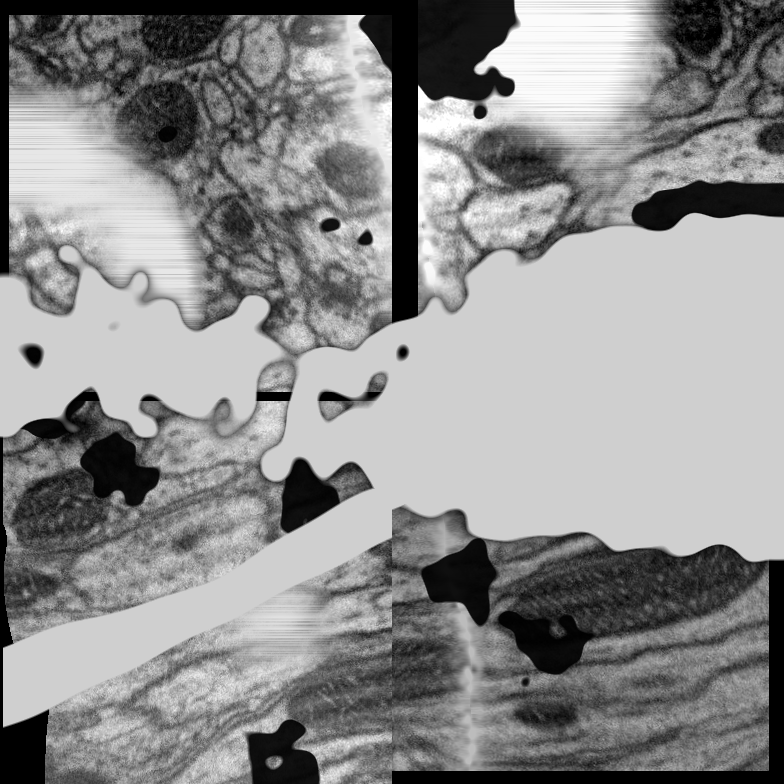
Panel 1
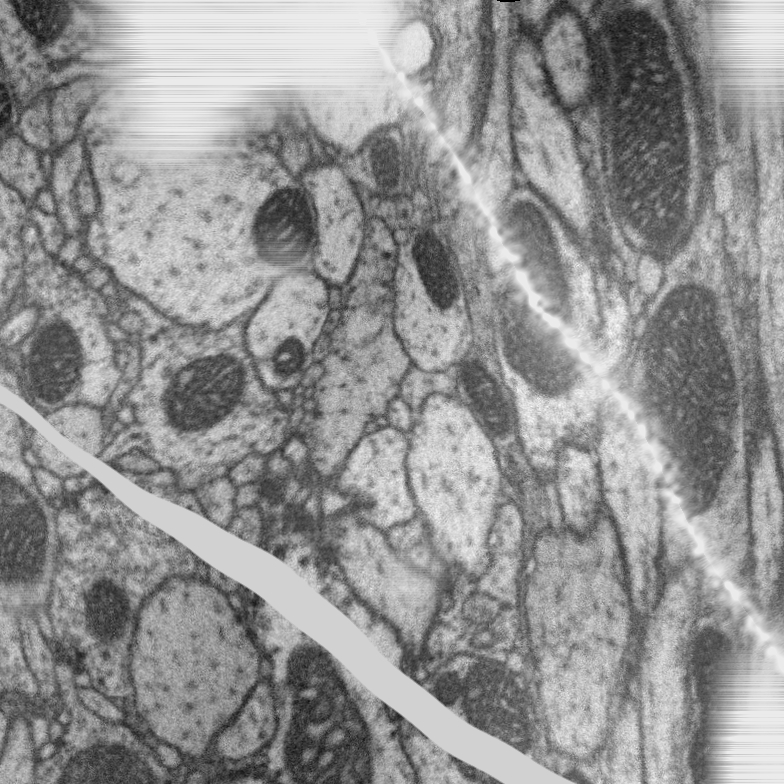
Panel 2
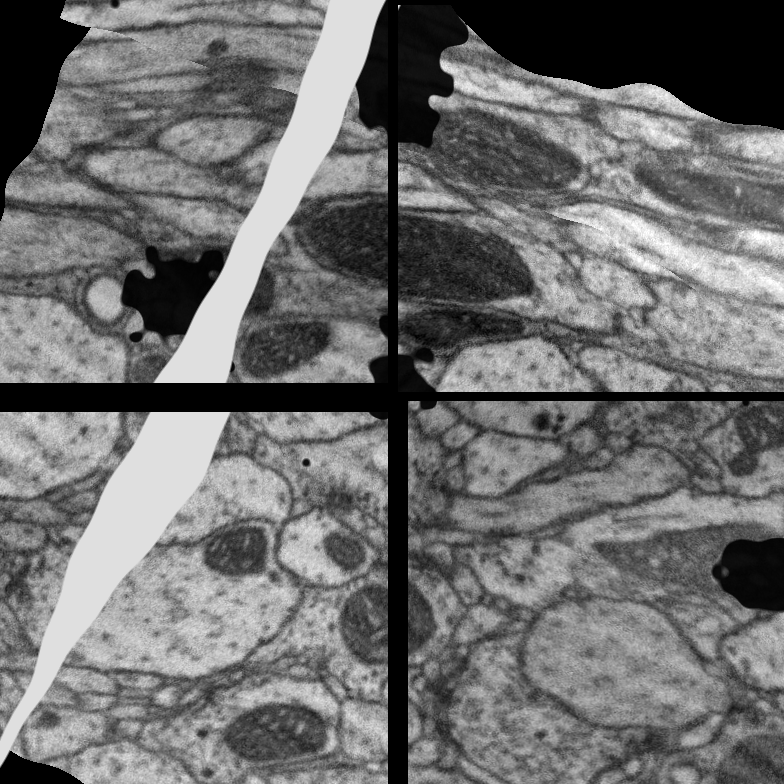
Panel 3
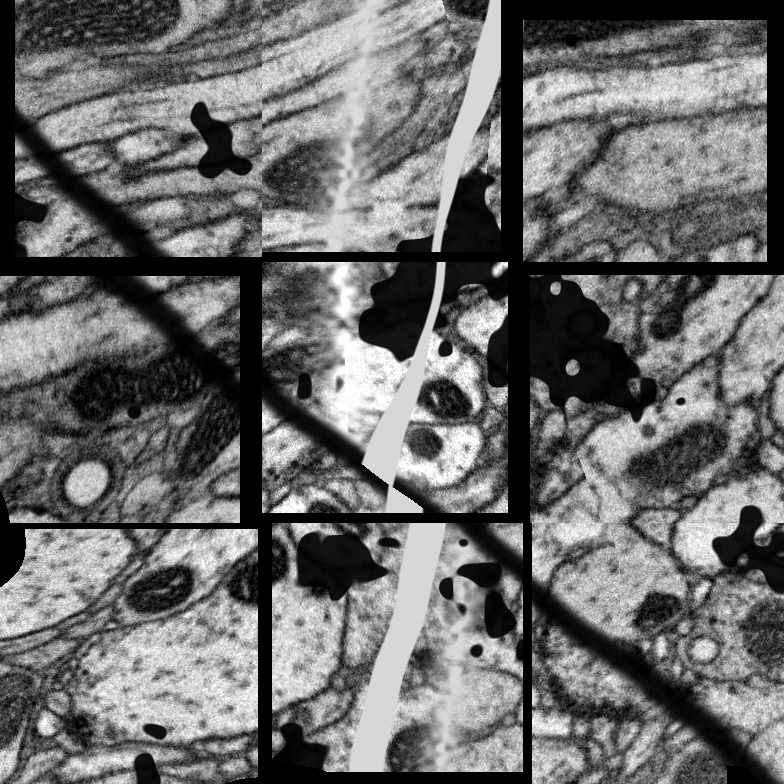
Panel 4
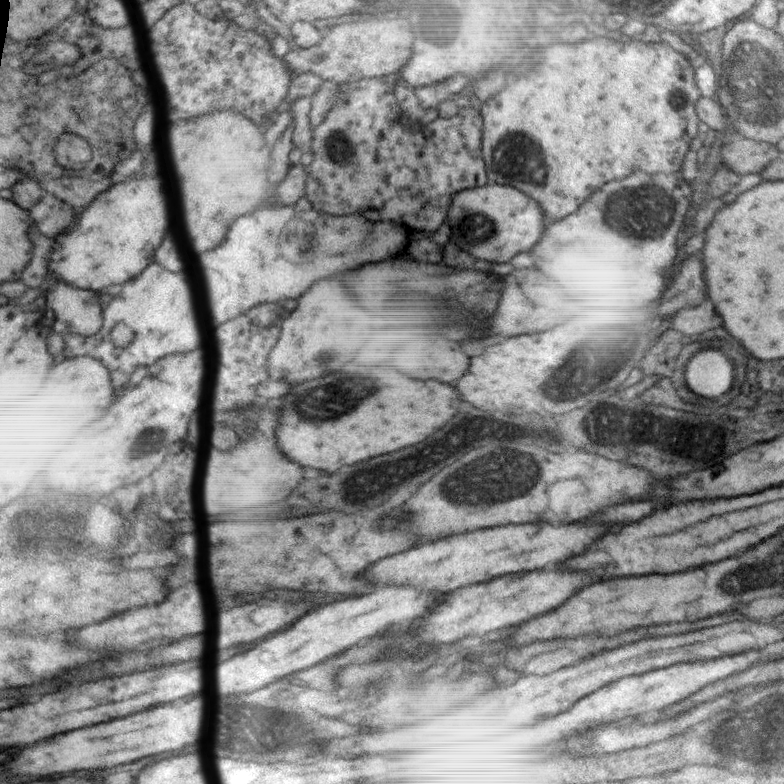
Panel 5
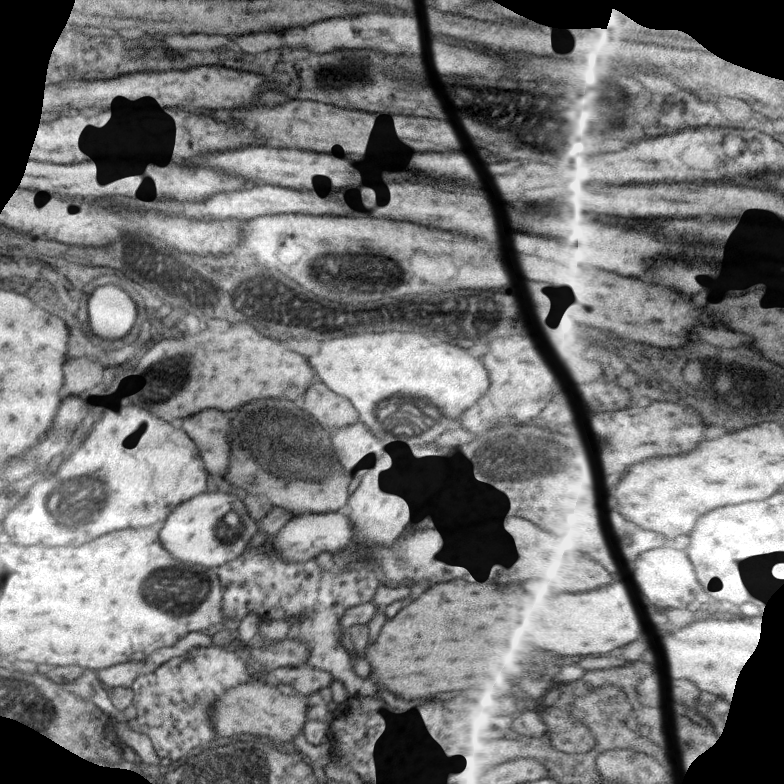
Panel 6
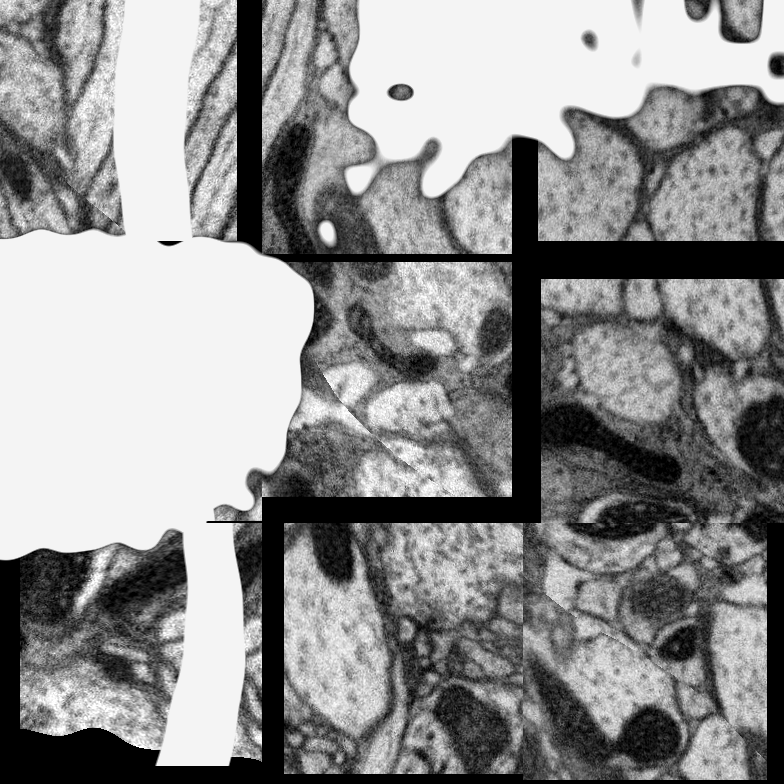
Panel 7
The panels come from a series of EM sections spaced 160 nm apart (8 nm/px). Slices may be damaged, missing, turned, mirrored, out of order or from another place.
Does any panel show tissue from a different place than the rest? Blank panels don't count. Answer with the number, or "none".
7

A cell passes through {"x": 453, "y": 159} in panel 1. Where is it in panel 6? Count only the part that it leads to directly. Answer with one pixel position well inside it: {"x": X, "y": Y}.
{"x": 212, "y": 530}

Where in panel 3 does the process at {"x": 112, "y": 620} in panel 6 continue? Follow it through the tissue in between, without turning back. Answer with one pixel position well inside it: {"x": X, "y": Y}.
{"x": 200, "y": 609}

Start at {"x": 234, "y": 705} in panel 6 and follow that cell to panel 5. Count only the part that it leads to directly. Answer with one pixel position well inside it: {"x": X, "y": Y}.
{"x": 360, "y": 50}

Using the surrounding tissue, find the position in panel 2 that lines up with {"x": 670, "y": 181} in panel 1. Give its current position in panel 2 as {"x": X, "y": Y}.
{"x": 327, "y": 116}

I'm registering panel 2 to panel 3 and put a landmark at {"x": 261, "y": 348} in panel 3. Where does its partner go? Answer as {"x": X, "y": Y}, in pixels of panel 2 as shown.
{"x": 428, "y": 225}

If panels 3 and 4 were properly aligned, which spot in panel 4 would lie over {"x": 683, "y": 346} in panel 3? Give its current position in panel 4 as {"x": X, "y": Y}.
{"x": 588, "y": 215}

